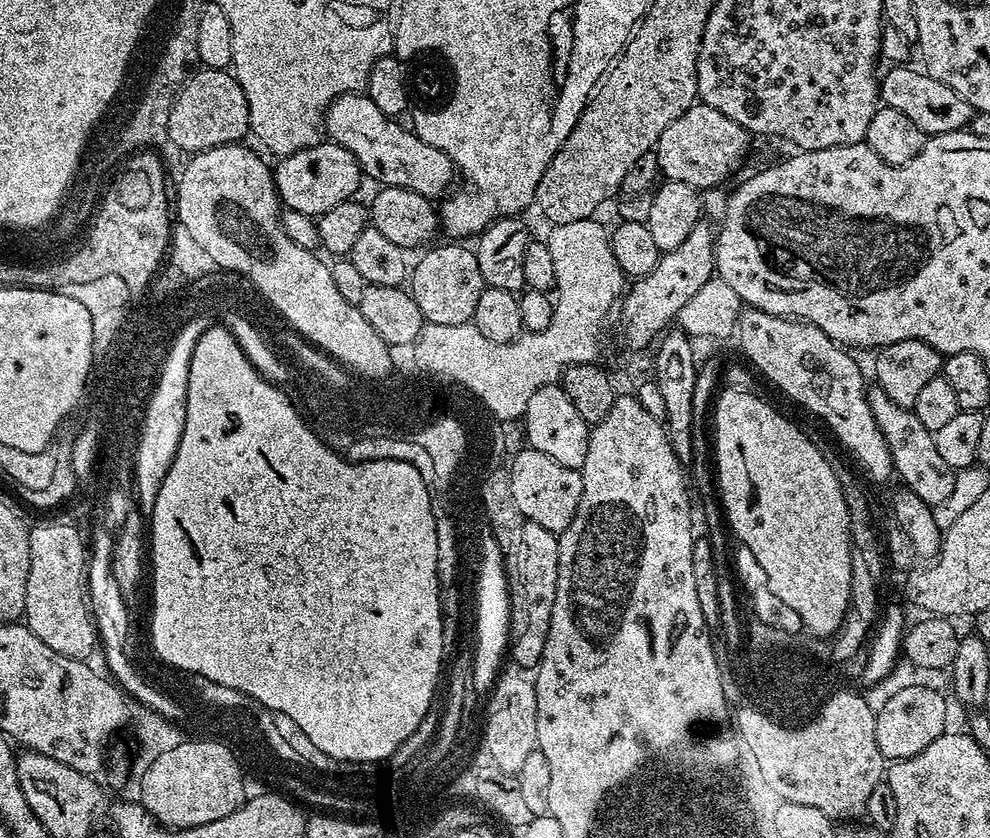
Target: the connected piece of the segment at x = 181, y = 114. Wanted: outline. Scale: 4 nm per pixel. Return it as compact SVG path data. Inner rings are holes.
M201 67L195 74L189 75L188 83L177 93L169 112L168 138L178 144L184 154L205 152L223 144L235 144L249 135L248 119L250 110L246 106L246 94L231 71L223 68Z

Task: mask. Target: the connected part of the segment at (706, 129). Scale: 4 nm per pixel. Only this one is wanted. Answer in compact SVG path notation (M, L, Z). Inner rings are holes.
M697 102L682 118L674 118L674 122L662 130L654 149L660 175L664 180L681 180L698 190L712 188L739 170L748 152L748 140L750 133L738 126L738 122L730 122L730 118L714 110L714 106Z

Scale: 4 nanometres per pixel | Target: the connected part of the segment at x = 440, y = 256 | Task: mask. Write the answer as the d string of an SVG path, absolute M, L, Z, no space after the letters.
M464 242L437 243L437 248L429 247L424 257L410 268L410 293L421 311L423 319L429 324L438 326L458 326L469 323L474 314L474 306L478 306L478 298L482 298L482 290L486 287L482 278L482 270L478 267L478 258L471 247Z

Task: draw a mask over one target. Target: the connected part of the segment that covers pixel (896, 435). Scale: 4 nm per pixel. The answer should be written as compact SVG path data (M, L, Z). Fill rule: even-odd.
M879 386L868 388L868 401L870 410L874 414L874 422L878 422L878 430L882 430L886 444L890 446L895 475L901 476L904 479L903 485L918 498L922 498L926 504L935 506L946 502L946 498L954 494L956 472L948 468L946 462L938 454L933 432L926 430L926 426L918 422L911 408L903 408L890 398L886 398L886 394Z

